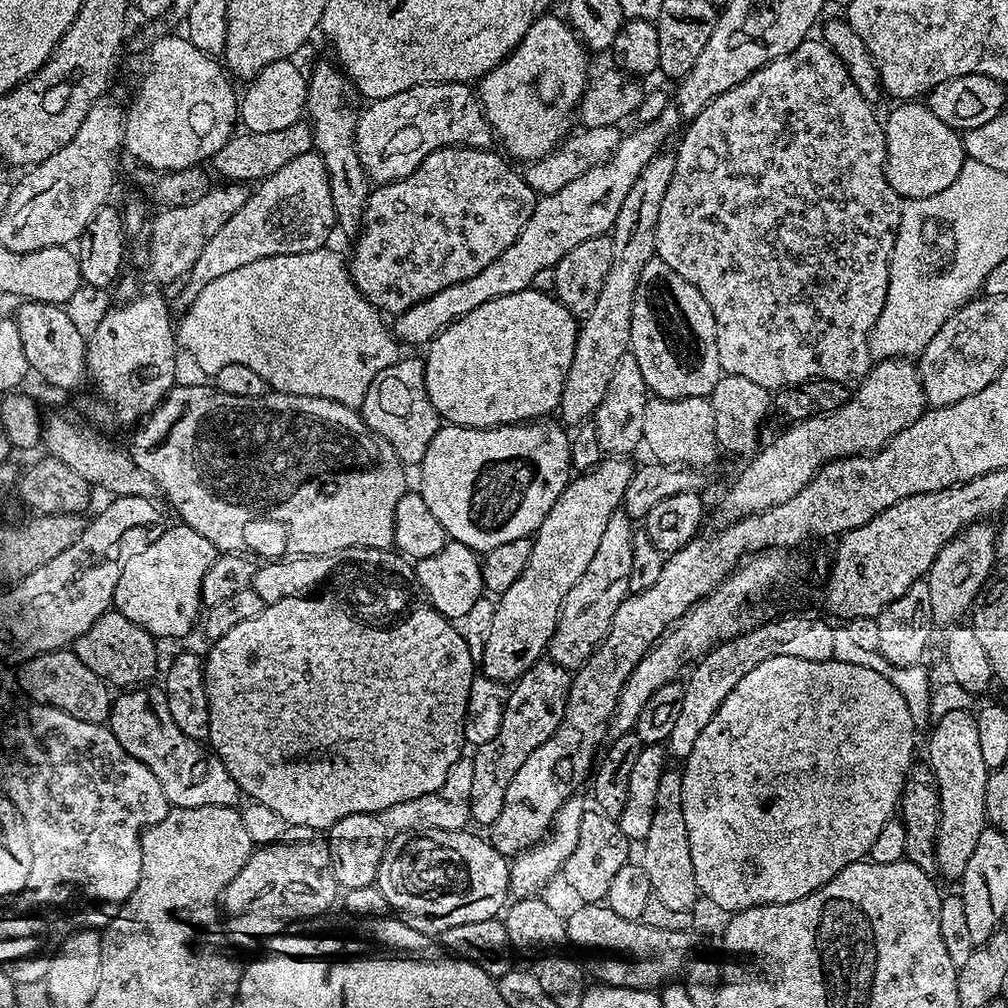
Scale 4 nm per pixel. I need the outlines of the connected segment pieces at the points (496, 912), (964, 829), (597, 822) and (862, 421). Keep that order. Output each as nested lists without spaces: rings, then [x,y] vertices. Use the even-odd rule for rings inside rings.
[[[461,830],[458,832],[426,832],[423,834],[396,834],[391,837],[384,851],[382,862],[378,866],[375,886],[382,890],[383,897],[386,898],[389,909],[394,913],[395,919],[400,920],[410,930],[418,930],[423,936],[438,938],[450,926],[466,926],[466,922],[486,922],[495,920],[505,911],[506,905],[510,900],[508,887],[510,886],[510,870],[508,869],[509,857],[503,856],[498,850],[494,850],[491,839],[475,836],[472,830]]]
[[[952,708],[934,724],[928,736],[926,763],[936,779],[940,799],[940,821],[934,849],[936,872],[956,882],[966,870],[966,862],[970,862],[970,854],[974,854],[974,846],[978,846],[978,838],[986,827],[986,782],[990,770],[982,758],[978,726],[971,711],[968,713],[960,708]]]
[[[598,810],[585,811],[582,826],[578,826],[578,846],[574,846],[574,854],[566,858],[562,869],[562,880],[568,883],[577,901],[600,902],[605,899],[614,874],[628,863],[629,843],[617,821]]]
[[[907,359],[881,360],[873,363],[866,378],[855,385],[847,402],[838,410],[823,412],[820,416],[811,416],[805,420],[795,421],[781,434],[777,440],[765,443],[751,457],[750,462],[740,472],[740,477],[732,484],[732,489],[724,496],[720,504],[720,512],[725,521],[741,520],[743,516],[752,516],[756,512],[766,510],[786,502],[806,486],[825,464],[832,460],[840,460],[844,456],[862,456],[877,452],[894,434],[898,434],[912,420],[916,420],[926,410],[924,391],[920,386],[920,374],[915,363]]]

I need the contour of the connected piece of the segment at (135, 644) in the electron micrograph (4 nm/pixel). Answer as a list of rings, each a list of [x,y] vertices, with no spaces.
[[[109,610],[98,618],[98,622],[94,622],[94,626],[90,626],[86,634],[82,634],[74,641],[74,651],[78,658],[82,658],[82,662],[86,662],[86,666],[90,666],[90,670],[94,670],[94,674],[98,674],[98,678],[112,686],[117,684],[120,690],[135,690],[152,682],[147,680],[152,680],[156,676],[156,644],[157,637],[142,630],[142,626],[130,622],[130,618],[126,618],[118,611]]]

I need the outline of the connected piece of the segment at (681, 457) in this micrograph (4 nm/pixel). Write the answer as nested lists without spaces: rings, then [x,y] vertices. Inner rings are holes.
[[[682,398],[681,400],[649,399],[642,422],[643,447],[652,451],[651,459],[662,464],[675,464],[693,470],[703,469],[718,453],[714,434],[711,399]]]

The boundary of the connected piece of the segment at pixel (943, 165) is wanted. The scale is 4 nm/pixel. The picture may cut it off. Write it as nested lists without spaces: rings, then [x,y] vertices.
[[[900,102],[897,108],[888,116],[888,121],[883,121],[884,145],[886,146],[886,158],[884,159],[884,173],[890,182],[890,186],[904,200],[917,200],[918,198],[930,198],[930,194],[939,194],[946,190],[954,178],[958,178],[958,170],[962,170],[964,161],[964,142],[961,133],[957,129],[946,126],[938,114],[928,109],[924,102]]]

